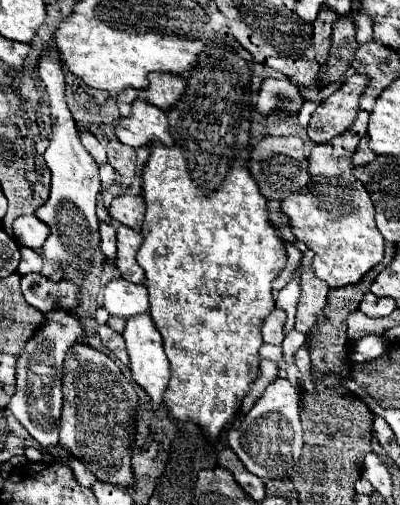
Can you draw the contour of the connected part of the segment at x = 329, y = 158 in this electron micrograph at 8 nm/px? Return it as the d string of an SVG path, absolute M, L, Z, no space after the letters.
M315 145L309 155L309 185L301 193L289 193L281 201L281 211L289 217L295 237L315 251L315 275L327 281L329 287L355 285L361 277L383 259L383 243L375 227L375 209L369 193L359 179L353 177L353 163L349 159L335 159L331 145Z

